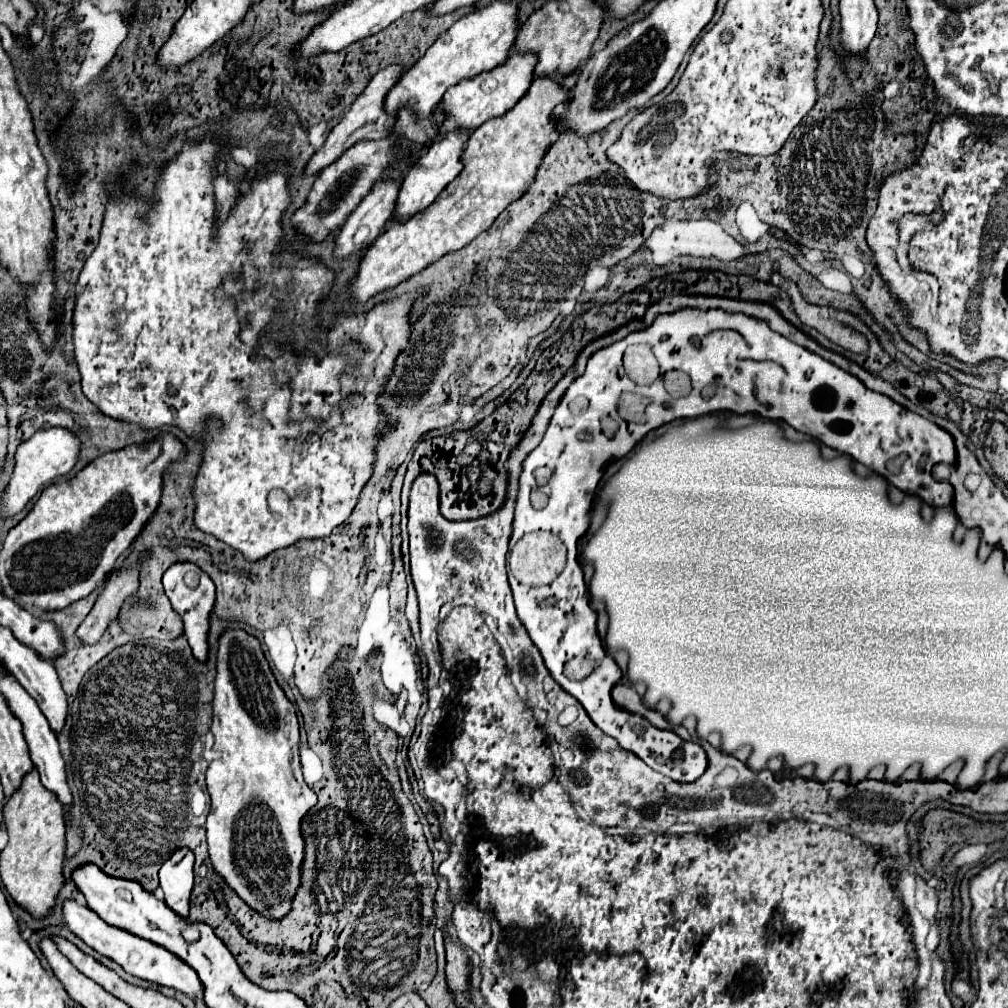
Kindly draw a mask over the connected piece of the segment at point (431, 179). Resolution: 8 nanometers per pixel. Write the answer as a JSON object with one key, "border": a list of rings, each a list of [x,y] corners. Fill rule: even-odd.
{"border":[[[457,131],[457,133],[449,133],[445,137],[439,137],[431,147],[427,147],[423,151],[423,155],[413,163],[413,167],[407,171],[407,175],[403,177],[403,183],[399,187],[399,195],[397,195],[397,203],[395,203],[395,209],[393,209],[393,215],[391,215],[391,221],[399,223],[403,219],[409,219],[413,217],[415,213],[423,211],[425,207],[429,207],[437,195],[447,187],[447,183],[459,175],[461,171],[461,153],[465,149],[465,141],[469,139],[469,133],[465,131]]]}

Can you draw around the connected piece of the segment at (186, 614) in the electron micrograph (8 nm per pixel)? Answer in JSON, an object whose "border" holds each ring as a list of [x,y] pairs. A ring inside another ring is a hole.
{"border":[[[183,561],[183,563],[173,563],[165,575],[163,575],[163,587],[165,587],[165,593],[173,605],[173,609],[179,613],[179,617],[183,619],[183,633],[193,649],[193,655],[203,661],[207,659],[207,631],[209,631],[209,613],[213,611],[213,603],[215,603],[215,585],[211,581],[211,577],[201,571],[201,567],[197,567],[195,563],[191,561]],[[187,571],[195,571],[199,575],[199,585],[197,587],[189,587],[185,585],[183,577]]]}

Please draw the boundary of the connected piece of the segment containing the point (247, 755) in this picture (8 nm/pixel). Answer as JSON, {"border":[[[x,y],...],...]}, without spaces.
{"border":[[[227,629],[219,637],[211,733],[215,739],[213,761],[205,773],[211,797],[205,825],[211,863],[249,907],[265,917],[281,919],[291,909],[291,899],[299,887],[299,867],[303,861],[301,819],[317,803],[317,795],[301,773],[295,707],[277,683],[261,641],[243,629]]]}

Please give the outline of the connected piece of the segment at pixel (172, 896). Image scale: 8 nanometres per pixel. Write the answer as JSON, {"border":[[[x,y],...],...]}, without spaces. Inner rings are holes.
{"border":[[[177,849],[159,869],[161,889],[165,903],[177,915],[189,915],[189,895],[193,889],[193,853],[189,849]]]}

